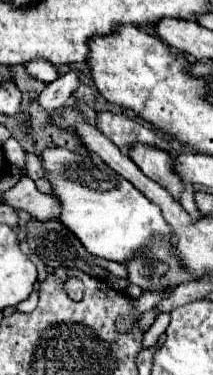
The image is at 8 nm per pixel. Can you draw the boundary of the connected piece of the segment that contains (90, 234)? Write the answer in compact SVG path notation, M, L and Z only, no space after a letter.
M46 148L40 158L44 178L50 182L52 194L60 204L60 222L76 234L90 254L124 264L132 254L152 242L152 234L174 242L172 228L164 222L160 208L98 158L68 148Z

